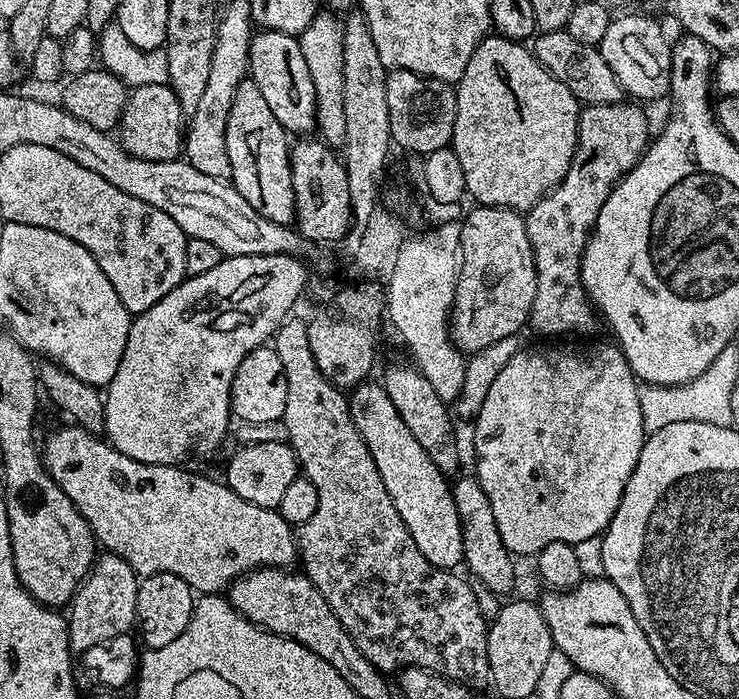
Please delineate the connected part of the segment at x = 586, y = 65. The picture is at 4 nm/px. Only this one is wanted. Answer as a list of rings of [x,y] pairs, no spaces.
[[[566,30],[559,32],[540,32],[534,40],[534,51],[538,62],[562,86],[574,94],[581,105],[589,104],[619,104],[625,99],[626,93],[621,88],[614,70],[606,66],[606,58],[602,58],[597,46],[586,46],[586,42],[578,42],[570,38]]]

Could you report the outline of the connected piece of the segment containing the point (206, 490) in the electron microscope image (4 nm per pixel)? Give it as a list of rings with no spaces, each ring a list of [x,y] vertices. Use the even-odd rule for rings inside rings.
[[[79,426],[67,427],[54,429],[45,438],[44,444],[42,440],[44,467],[52,475],[54,482],[64,491],[66,498],[70,498],[70,502],[74,502],[74,506],[82,514],[82,518],[86,518],[92,535],[96,537],[97,545],[104,552],[113,552],[118,558],[122,558],[135,570],[137,577],[143,578],[169,572],[186,581],[192,587],[193,593],[220,594],[227,589],[233,580],[243,576],[245,572],[251,572],[253,568],[288,568],[291,565],[291,560],[295,561],[297,559],[298,549],[293,525],[287,524],[280,517],[277,509],[254,506],[254,502],[246,502],[246,498],[238,498],[238,494],[234,494],[234,490],[230,490],[227,483],[220,481],[219,484],[218,481],[211,480],[208,476],[199,476],[196,472],[188,473],[184,469],[184,466],[177,466],[175,464],[147,464],[146,462],[138,462],[134,458],[126,458],[126,454],[122,454],[116,448],[113,448],[107,439],[90,433],[85,428]]]

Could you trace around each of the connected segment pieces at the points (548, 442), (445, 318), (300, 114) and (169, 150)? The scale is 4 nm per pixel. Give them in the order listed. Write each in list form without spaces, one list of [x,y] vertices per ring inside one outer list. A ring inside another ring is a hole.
[[[615,343],[596,344],[593,348],[580,348],[577,352],[567,352],[560,348],[528,348],[518,351],[510,362],[494,378],[490,390],[486,394],[486,402],[482,402],[482,410],[475,418],[476,427],[476,469],[474,475],[479,480],[482,490],[486,490],[486,498],[490,500],[490,510],[494,512],[494,522],[498,524],[498,534],[502,534],[502,542],[509,552],[517,557],[535,554],[542,551],[550,542],[566,542],[576,545],[586,542],[586,538],[600,536],[608,523],[614,518],[614,510],[622,502],[622,494],[626,490],[626,482],[638,462],[638,454],[642,450],[646,433],[642,420],[642,409],[639,406],[639,387],[636,376],[620,353]]]
[[[459,221],[450,223],[439,223],[432,231],[412,238],[407,237],[398,253],[397,263],[394,270],[388,275],[386,287],[386,316],[392,319],[398,335],[404,339],[406,347],[412,351],[411,359],[417,368],[434,386],[438,398],[445,402],[455,402],[462,390],[462,378],[464,377],[464,365],[466,363],[465,353],[461,352],[452,343],[450,331],[450,317],[452,315],[452,303],[456,293],[457,274],[459,272],[459,246],[461,236],[461,223]]]
[[[260,30],[253,35],[250,46],[250,58],[248,59],[248,70],[250,78],[262,90],[262,98],[266,98],[266,103],[270,106],[270,111],[274,113],[274,118],[283,126],[285,132],[289,134],[308,134],[316,128],[316,94],[314,92],[314,82],[310,79],[310,69],[306,66],[306,57],[302,54],[302,46],[296,36],[291,36],[285,32],[270,32]]]
[[[151,84],[131,89],[124,113],[120,115],[118,139],[131,156],[143,160],[175,160],[181,155],[186,135],[186,117],[178,106],[174,90],[167,84]]]

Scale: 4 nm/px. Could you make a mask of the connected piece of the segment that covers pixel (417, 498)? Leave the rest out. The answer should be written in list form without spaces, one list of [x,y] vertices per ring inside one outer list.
[[[372,383],[356,385],[348,396],[348,413],[352,415],[354,426],[362,434],[402,522],[406,522],[414,546],[418,546],[434,566],[459,569],[464,563],[462,526],[458,508],[454,506],[449,477],[426,458],[426,450],[422,450],[406,422],[402,422],[398,410],[394,410],[394,402],[390,402],[383,383]]]

